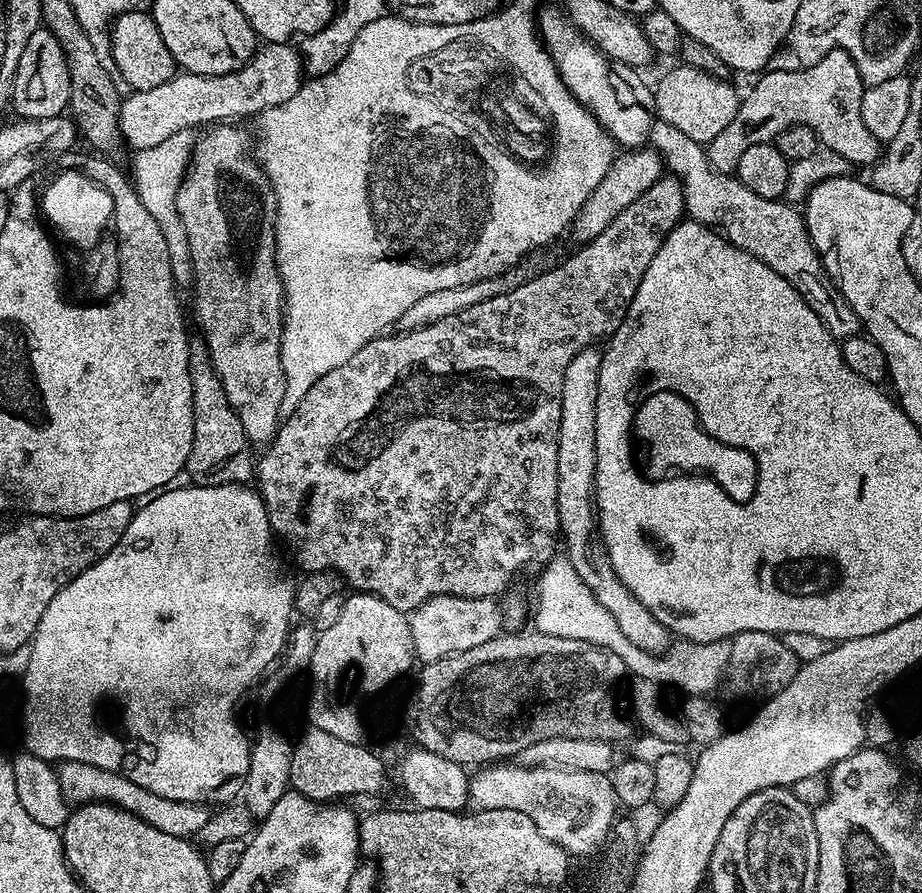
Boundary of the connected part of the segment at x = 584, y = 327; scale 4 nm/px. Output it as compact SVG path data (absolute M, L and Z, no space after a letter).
M671 174L661 175L660 180L654 182L654 186L650 186L650 190L646 190L638 198L634 198L634 202L630 202L630 206L626 206L626 210L622 210L622 214L618 214L618 218L611 220L606 226L606 230L602 230L602 234L598 234L598 238L581 243L577 247L580 249L565 264L560 264L557 268L552 268L549 272L542 273L541 276L533 275L517 288L498 294L486 302L478 302L478 306L470 306L470 310L462 310L450 318L442 318L428 326L415 328L413 332L400 332L395 334L396 336L392 336L393 334L381 334L375 340L371 340L366 346L362 346L362 350L358 350L358 354L354 354L354 358L350 358L350 362L330 370L330 374L322 374L322 378L318 378L318 382L314 382L314 386L310 386L310 390L306 390L306 396L302 398L302 402L298 402L296 409L276 429L276 435L272 437L267 445L266 451L268 453L261 460L259 457L258 460L258 480L260 478L258 491L268 511L268 521L272 531L278 534L279 539L281 536L288 543L289 550L296 555L297 562L304 567L303 571L309 573L331 570L343 577L347 583L349 580L356 592L369 592L372 596L380 596L386 602L390 602L390 606L394 606L398 611L411 614L420 605L435 596L461 596L462 598L478 598L479 600L499 597L499 592L527 564L543 566L548 563L548 559L551 556L557 555L558 548L556 548L556 542L558 546L558 537L560 536L558 506L556 505L558 502L558 426L562 422L562 378L564 377L564 371L566 366L570 366L572 359L583 348L593 347L597 342L600 342L596 340L601 340L601 342L607 341L618 330L618 326L626 318L630 302L638 290L638 282L642 278L642 274L646 274L646 266L650 266L650 258L654 258L654 254L658 254L658 246L662 246L662 242L668 237L668 232L674 230L674 226L681 223L685 216L684 195L682 194L682 186L679 179Z

